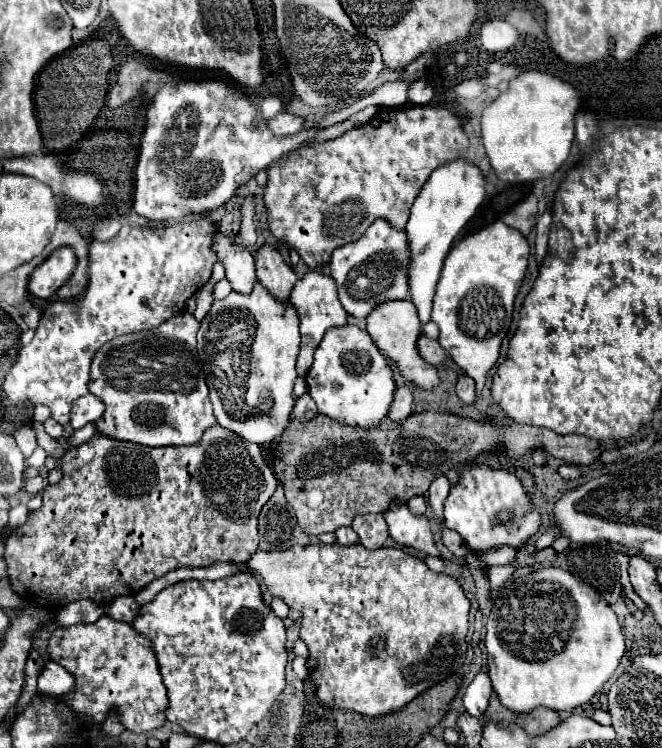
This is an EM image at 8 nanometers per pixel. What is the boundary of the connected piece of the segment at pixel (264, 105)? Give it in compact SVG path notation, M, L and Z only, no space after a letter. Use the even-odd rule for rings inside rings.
M269 96L261 102L261 114L265 120L271 120L279 110L281 110L281 100L275 96Z

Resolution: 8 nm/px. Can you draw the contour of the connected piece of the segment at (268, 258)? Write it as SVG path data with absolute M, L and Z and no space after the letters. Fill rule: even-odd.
M263 244L257 250L255 268L259 284L267 288L267 292L279 302L287 302L297 276L291 270L291 266L285 262L285 258L273 246Z

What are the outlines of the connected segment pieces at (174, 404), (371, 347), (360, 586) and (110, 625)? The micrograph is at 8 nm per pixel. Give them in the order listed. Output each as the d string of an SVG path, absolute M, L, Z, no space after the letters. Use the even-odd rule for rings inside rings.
M183 312L181 316L167 320L155 330L135 332L111 340L95 354L91 364L89 392L103 400L107 406L103 416L97 420L97 430L101 434L145 446L191 446L197 444L197 440L201 440L207 428L217 424L209 402L203 366L195 348L197 330L199 322L189 312Z
M359 326L329 328L315 350L315 360L305 376L307 390L321 414L349 426L377 426L387 416L395 382L387 358Z
M309 544L309 546L291 546L287 550L257 550L253 554L253 558L247 562L247 566L261 574L261 580L265 582L267 590L273 596L279 596L285 600L287 606L295 608L297 612L301 612L301 640L307 644L309 648L309 658L307 658L307 670L309 670L309 678L313 680L315 688L317 688L317 698L329 706L329 708L339 708L339 710L351 710L351 712L359 712L359 714L367 714L367 716L379 716L379 714L389 714L395 710L401 710L405 704L409 704L415 696L419 696L421 692L429 690L431 686L435 686L437 682L449 678L451 674L455 674L459 670L459 666L465 660L465 634L467 634L467 616L469 616L469 600L463 592L463 588L459 586L459 582L447 574L435 574L431 572L423 560L419 560L413 554L403 552L401 548L377 548L377 550L369 550L363 544L355 544L355 546L341 546L341 544Z
M103 614L93 624L57 628L49 640L49 656L75 676L75 690L63 698L65 704L79 712L87 728L95 722L101 724L111 708L119 710L123 726L131 732L147 732L163 726L167 692L159 674L157 656L151 640L137 632L133 624L117 622Z

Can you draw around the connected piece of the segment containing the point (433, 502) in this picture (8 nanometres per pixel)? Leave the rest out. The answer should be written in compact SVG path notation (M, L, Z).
M437 476L429 488L429 506L439 524L443 524L443 504L445 504L445 498L447 498L450 488L450 483L447 482L445 476Z

